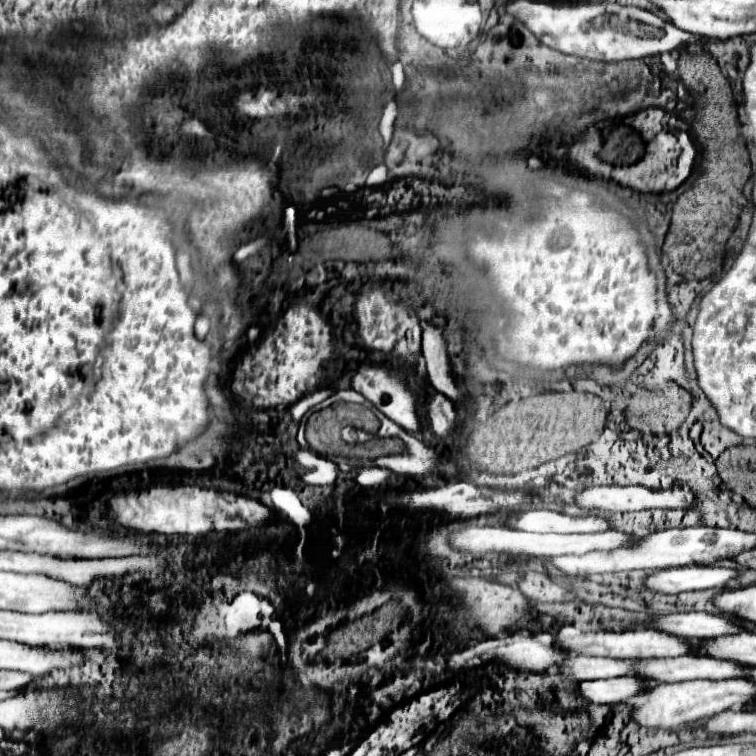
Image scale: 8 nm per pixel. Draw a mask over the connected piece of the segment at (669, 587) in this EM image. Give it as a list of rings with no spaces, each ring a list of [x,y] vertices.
[[[683,566],[683,568],[669,568],[661,570],[647,578],[647,588],[665,592],[665,594],[679,594],[687,590],[711,590],[723,588],[729,580],[741,578],[739,568],[721,568],[721,566]]]

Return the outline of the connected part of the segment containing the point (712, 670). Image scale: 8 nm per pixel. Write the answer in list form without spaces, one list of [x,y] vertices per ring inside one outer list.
[[[681,656],[681,658],[651,658],[645,660],[645,672],[639,676],[649,676],[657,682],[683,682],[683,680],[729,680],[745,678],[749,666],[733,660],[715,660],[709,656]]]

